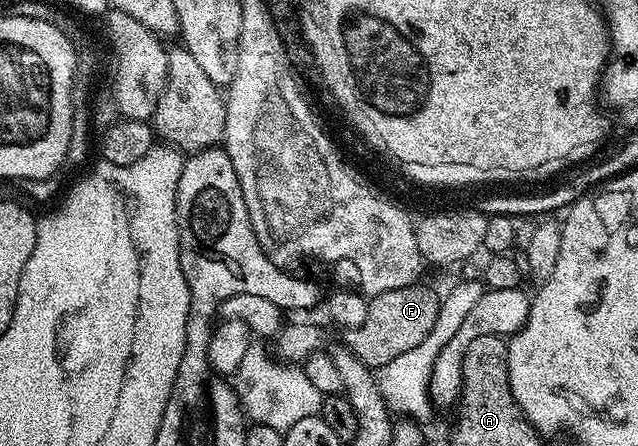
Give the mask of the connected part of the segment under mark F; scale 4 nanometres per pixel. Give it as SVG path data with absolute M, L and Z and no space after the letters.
M415 285L404 289L392 289L388 293L373 296L367 305L367 319L362 325L345 332L345 346L351 353L364 361L372 369L388 365L388 361L408 353L428 333L432 333L432 325L436 325L438 316L439 292L434 292L430 287Z

